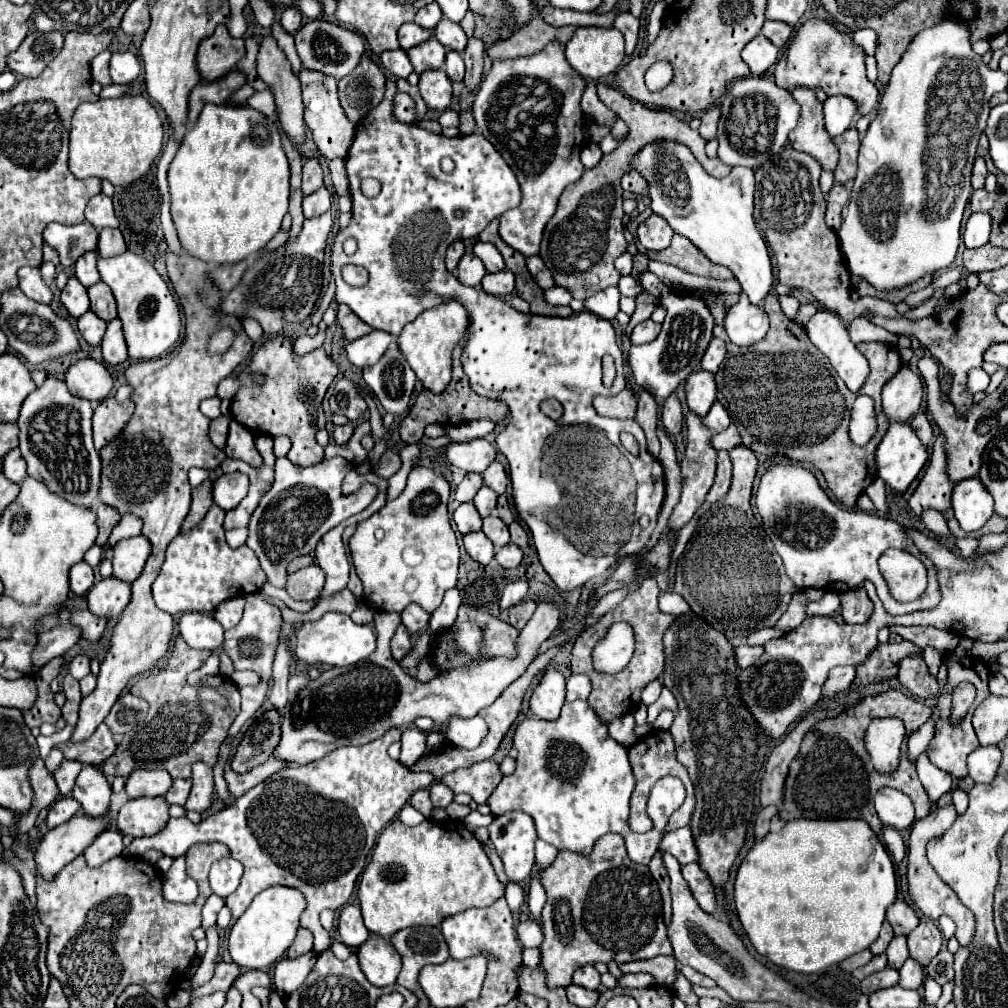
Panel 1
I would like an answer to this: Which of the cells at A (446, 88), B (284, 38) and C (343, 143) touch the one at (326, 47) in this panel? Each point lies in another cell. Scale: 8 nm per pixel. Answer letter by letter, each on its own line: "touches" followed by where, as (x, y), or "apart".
A: apart
B: touches (296, 52)
C: touches (321, 72)

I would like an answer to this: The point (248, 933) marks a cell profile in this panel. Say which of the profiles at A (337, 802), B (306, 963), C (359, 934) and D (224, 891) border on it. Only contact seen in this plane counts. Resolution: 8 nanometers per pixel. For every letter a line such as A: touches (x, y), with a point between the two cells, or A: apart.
A: touches (279, 885)
B: touches (277, 961)
C: apart
D: apart

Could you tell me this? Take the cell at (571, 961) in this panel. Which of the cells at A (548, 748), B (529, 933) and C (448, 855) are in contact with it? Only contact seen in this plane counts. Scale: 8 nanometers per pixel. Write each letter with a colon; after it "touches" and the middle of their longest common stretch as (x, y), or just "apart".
A: touches (596, 843)
B: touches (542, 933)
C: apart

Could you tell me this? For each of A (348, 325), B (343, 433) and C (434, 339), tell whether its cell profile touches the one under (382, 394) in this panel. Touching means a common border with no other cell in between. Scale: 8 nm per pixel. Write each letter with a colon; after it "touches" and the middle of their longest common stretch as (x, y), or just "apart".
A: apart
B: apart
C: touches (406, 359)

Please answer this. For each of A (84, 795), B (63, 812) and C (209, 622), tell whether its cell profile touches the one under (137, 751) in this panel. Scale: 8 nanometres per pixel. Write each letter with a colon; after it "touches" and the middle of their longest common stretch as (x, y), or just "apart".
A: touches (104, 773)
B: apart
C: touches (192, 647)

